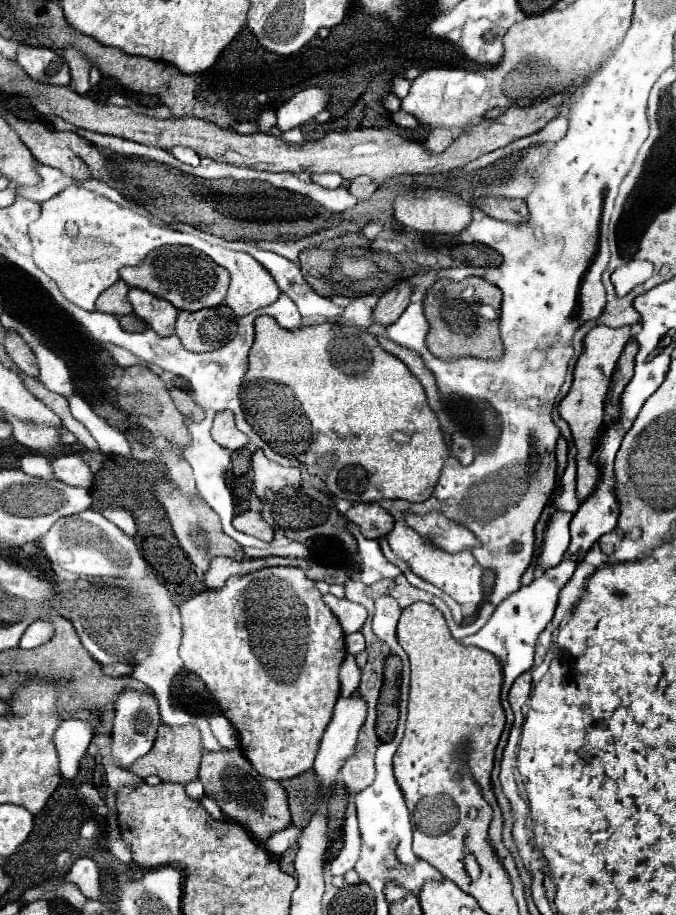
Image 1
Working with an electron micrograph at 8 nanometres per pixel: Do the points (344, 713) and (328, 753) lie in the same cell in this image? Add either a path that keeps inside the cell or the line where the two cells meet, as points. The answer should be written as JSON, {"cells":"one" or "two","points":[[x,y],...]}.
{"cells":"one","points":[[336,733]]}

